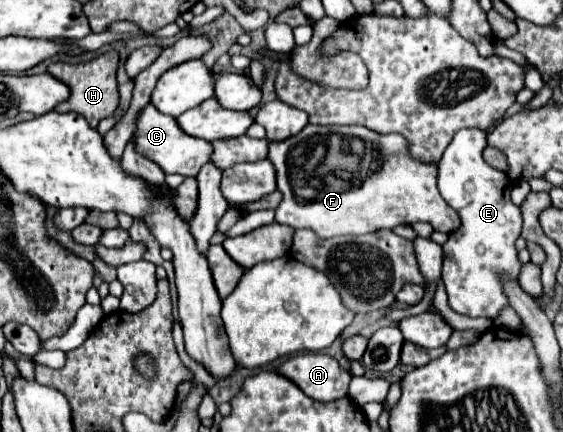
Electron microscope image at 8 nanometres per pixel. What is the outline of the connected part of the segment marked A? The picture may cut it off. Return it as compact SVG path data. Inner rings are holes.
M324 353L294 355L276 371L296 383L314 401L336 401L346 397L352 379L350 371L342 369L336 359Z

